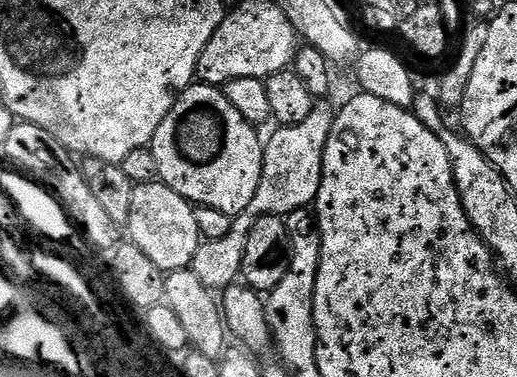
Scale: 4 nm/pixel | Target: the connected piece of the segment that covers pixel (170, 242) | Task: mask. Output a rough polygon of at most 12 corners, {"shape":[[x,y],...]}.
{"shape":[[162,182],[132,188],[126,231],[161,272],[191,268],[196,207]]}

